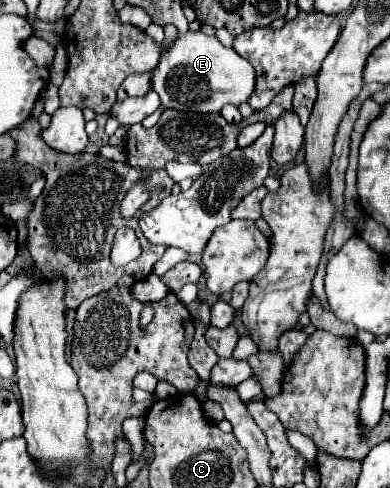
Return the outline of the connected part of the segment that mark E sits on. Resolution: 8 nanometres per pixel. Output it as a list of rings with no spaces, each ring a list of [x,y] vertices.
[[[202,31],[178,33],[176,41],[162,53],[152,73],[152,89],[160,95],[162,107],[196,113],[220,113],[222,105],[240,105],[254,91],[254,69],[238,57],[234,49],[224,47],[214,35]]]

